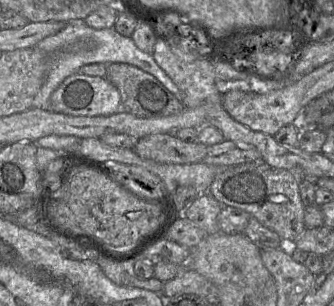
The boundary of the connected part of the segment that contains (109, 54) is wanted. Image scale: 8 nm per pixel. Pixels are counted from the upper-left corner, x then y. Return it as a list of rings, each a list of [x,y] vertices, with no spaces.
[[[71,20],[58,33],[44,38],[34,47],[38,47],[50,56],[50,71],[41,89],[34,97],[31,108],[50,110],[50,97],[64,79],[91,63],[127,63],[136,66],[153,75],[180,102],[183,102],[183,93],[156,63],[153,55],[141,51],[131,37],[119,34],[114,28],[95,29],[88,26],[84,20]]]

